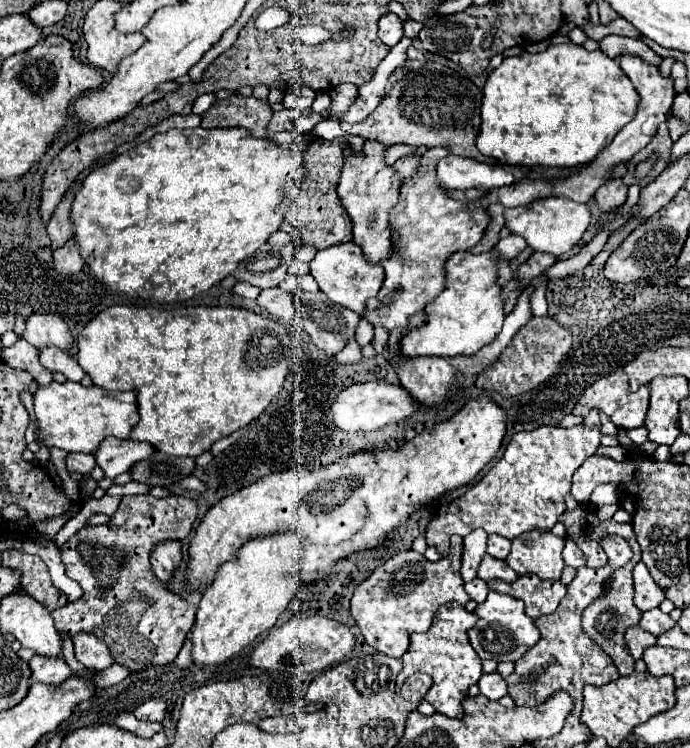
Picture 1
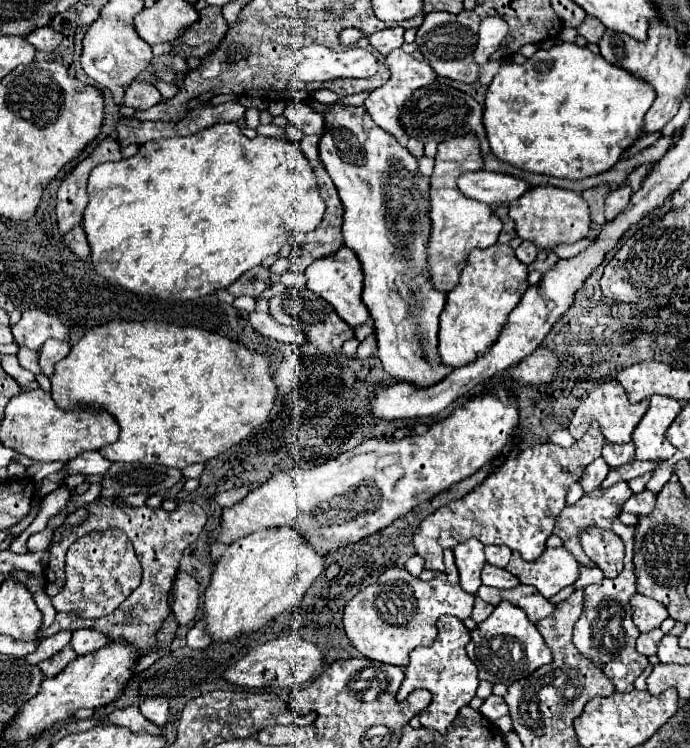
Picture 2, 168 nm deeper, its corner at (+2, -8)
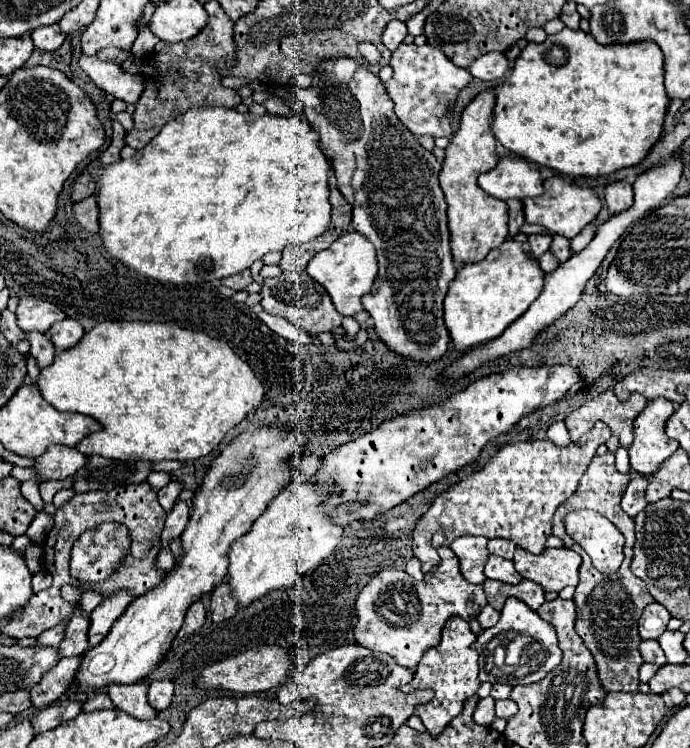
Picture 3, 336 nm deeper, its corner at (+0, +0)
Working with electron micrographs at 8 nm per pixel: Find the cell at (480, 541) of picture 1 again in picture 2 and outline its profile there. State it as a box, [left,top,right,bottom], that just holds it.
[454,538,486,594]

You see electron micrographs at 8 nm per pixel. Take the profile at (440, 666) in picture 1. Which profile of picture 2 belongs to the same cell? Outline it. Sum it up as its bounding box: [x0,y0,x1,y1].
[396,615,478,732]

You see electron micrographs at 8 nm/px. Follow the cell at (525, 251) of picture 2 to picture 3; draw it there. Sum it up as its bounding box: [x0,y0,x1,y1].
[528,234,552,258]

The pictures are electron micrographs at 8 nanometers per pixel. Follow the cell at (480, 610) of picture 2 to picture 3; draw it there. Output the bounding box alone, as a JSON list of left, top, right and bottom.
[478,606,500,630]

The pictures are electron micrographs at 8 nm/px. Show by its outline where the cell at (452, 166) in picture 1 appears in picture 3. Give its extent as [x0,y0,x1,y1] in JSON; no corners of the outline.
[478,156,544,200]

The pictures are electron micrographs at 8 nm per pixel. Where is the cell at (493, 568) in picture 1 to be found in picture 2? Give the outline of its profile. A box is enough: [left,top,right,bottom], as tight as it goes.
[482,564,520,588]

